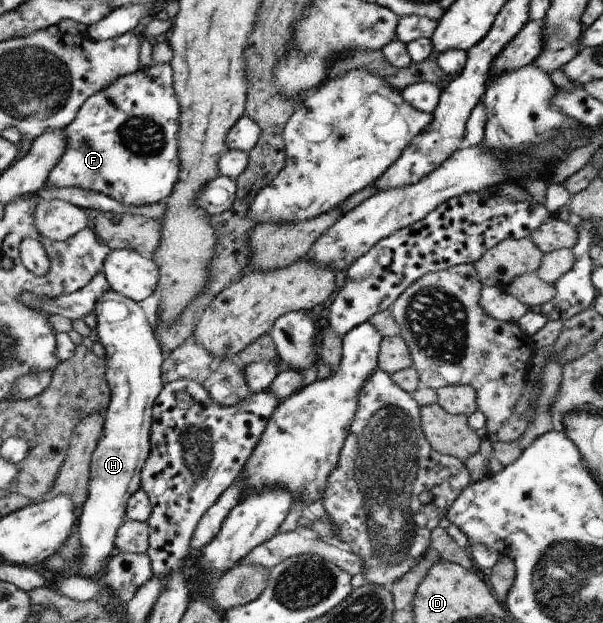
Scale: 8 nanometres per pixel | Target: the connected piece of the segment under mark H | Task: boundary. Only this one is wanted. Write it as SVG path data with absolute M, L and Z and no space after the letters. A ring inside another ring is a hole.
M112 289L106 290L96 302L94 314L96 334L108 366L105 379L112 390L112 398L104 414L104 434L93 452L89 499L78 518L79 539L85 548L78 574L90 579L94 579L94 574L102 568L102 562L108 562L108 556L114 550L114 538L128 517L129 499L141 488L141 472L152 448L153 407L164 390L161 374L165 360L156 332L135 300Z

